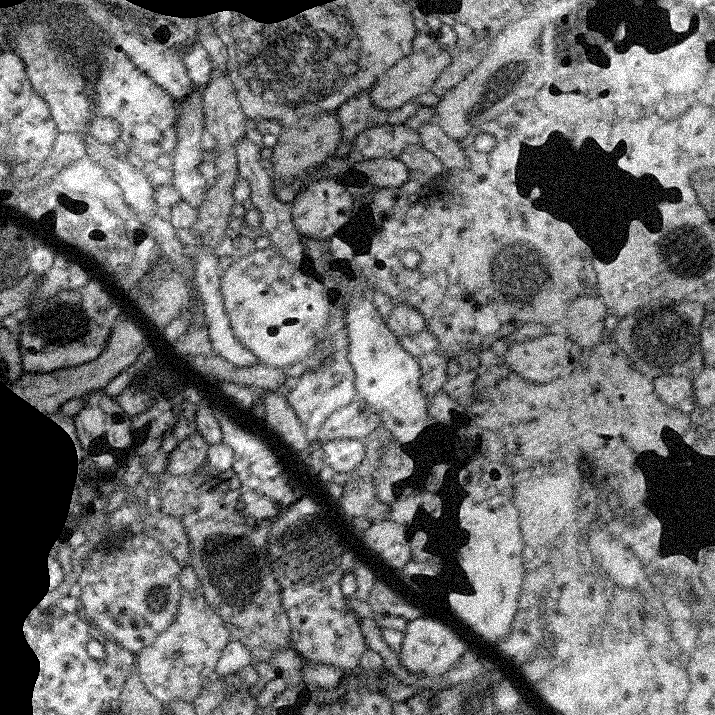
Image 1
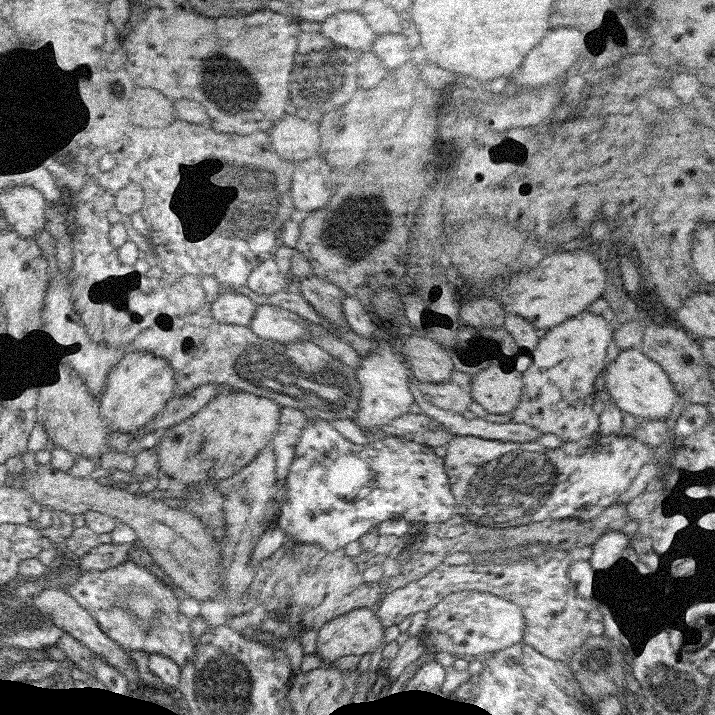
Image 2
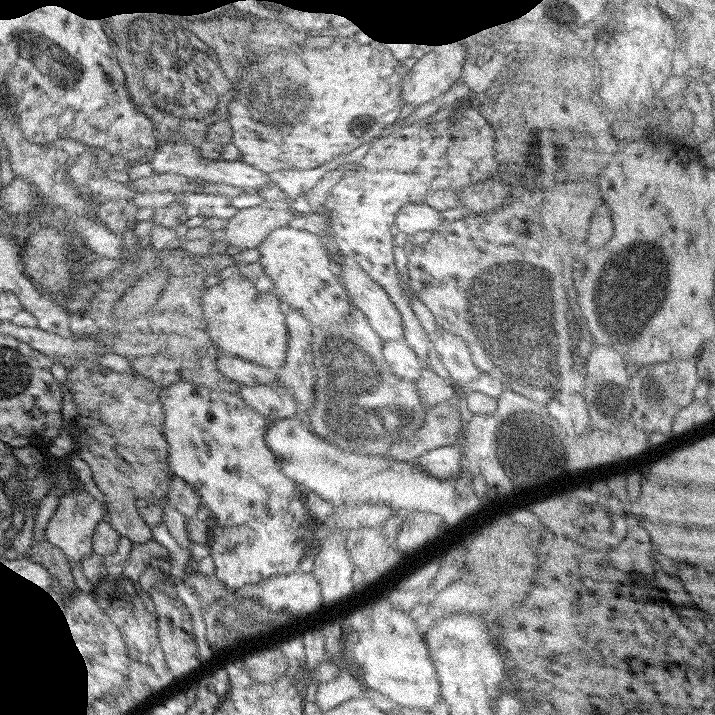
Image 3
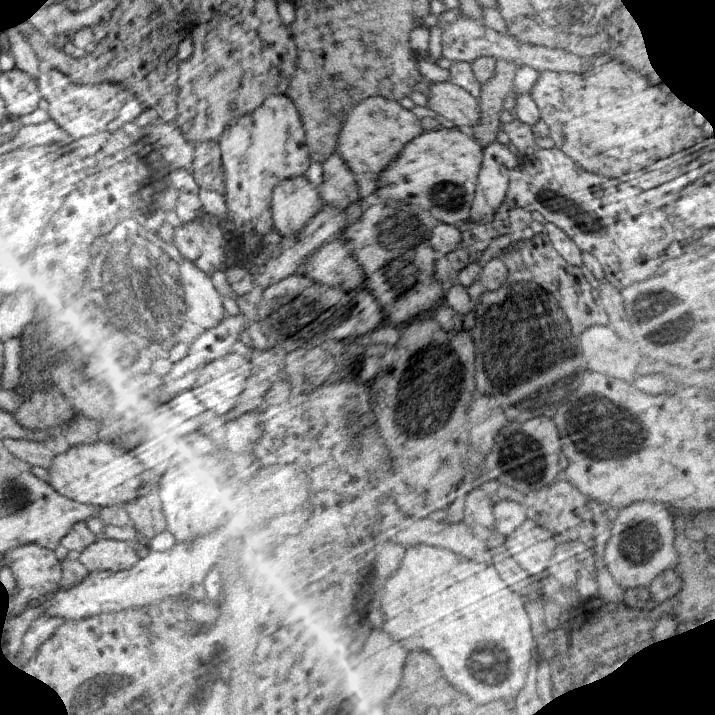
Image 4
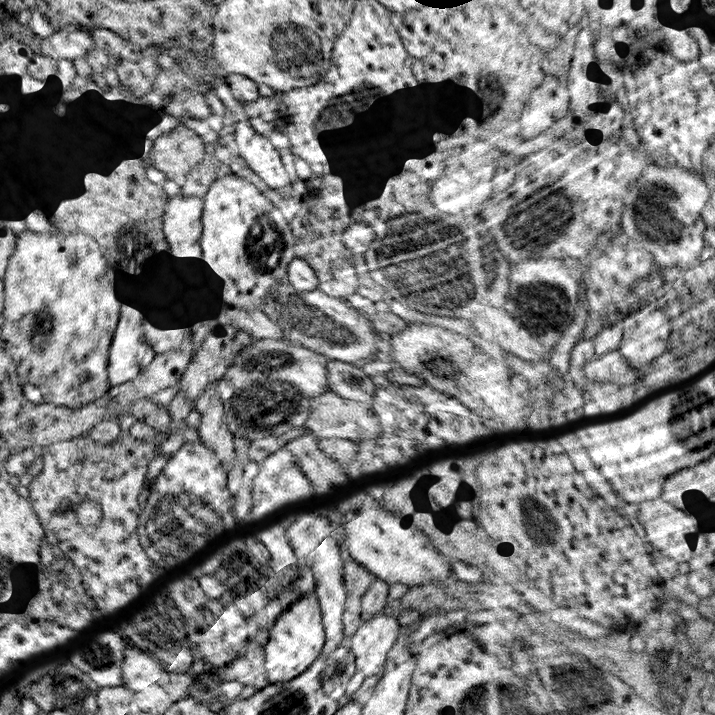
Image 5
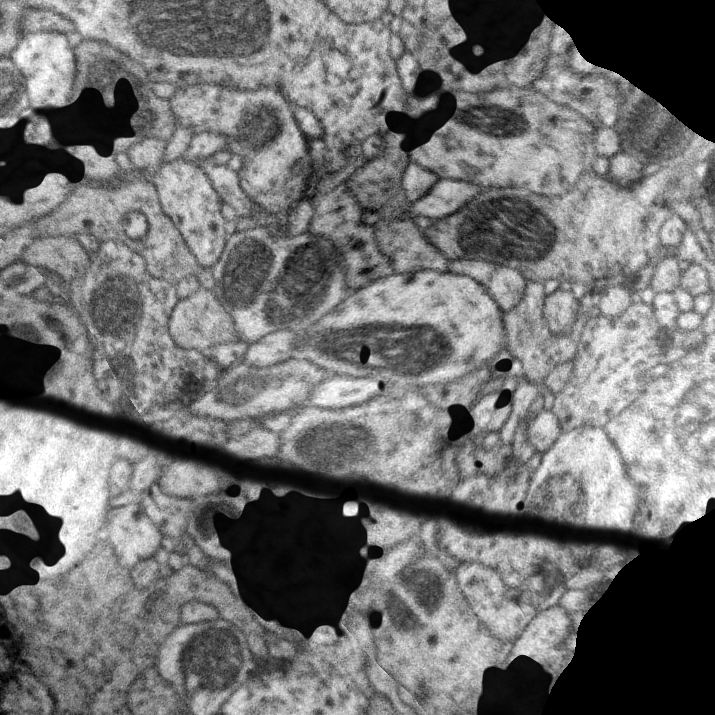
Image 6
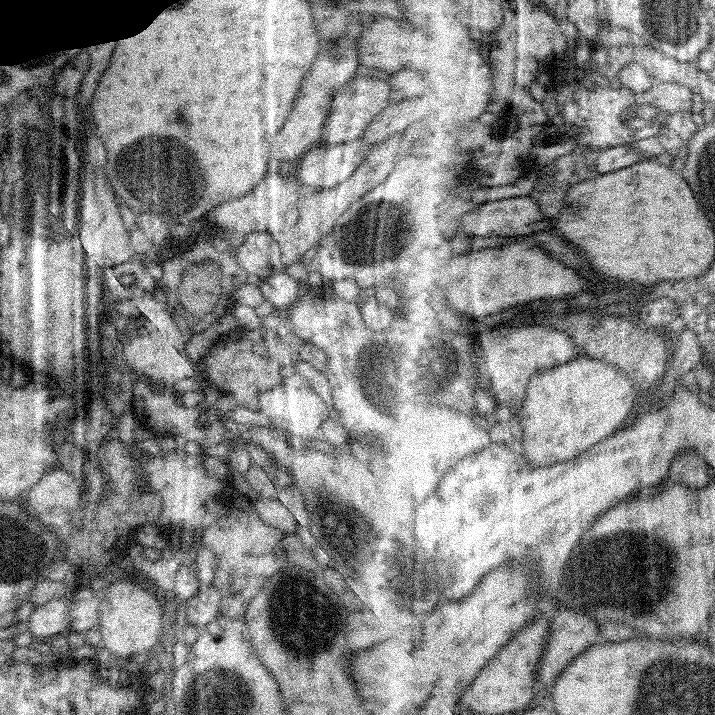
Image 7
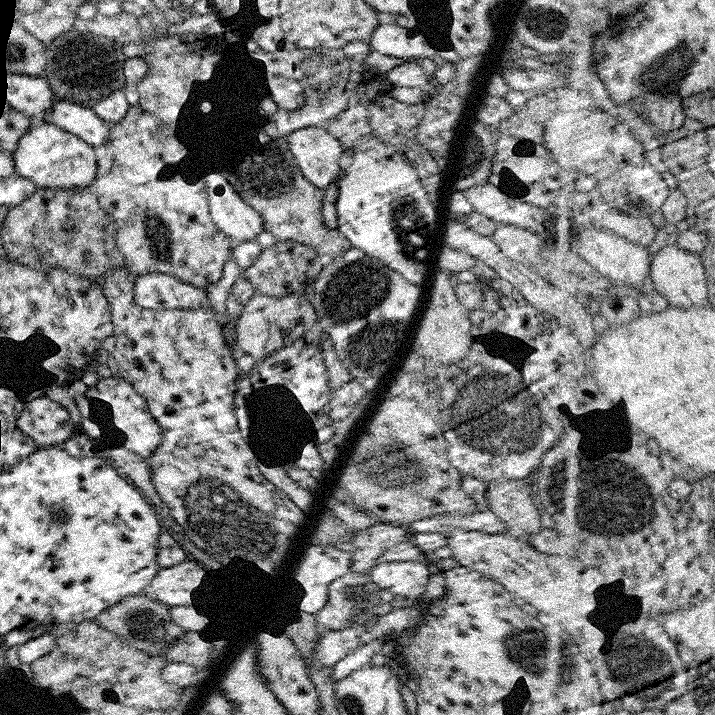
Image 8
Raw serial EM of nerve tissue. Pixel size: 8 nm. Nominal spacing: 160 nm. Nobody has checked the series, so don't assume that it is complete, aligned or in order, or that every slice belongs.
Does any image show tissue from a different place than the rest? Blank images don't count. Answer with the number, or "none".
7

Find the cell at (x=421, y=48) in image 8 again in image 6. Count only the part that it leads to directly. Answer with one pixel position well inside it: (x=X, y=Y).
(x=545, y=430)

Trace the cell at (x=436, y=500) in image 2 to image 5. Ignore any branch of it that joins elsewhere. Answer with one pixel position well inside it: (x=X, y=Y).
(x=128, y=356)

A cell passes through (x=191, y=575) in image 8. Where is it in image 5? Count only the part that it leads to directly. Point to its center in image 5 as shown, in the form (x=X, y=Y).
(x=141, y=672)

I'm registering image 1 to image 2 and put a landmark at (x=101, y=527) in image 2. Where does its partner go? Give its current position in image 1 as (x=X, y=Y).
(x=173, y=206)

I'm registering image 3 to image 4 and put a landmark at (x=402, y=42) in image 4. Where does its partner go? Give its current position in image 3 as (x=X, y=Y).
(x=153, y=258)

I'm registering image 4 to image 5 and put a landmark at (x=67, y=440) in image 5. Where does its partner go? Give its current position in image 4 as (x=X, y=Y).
(x=170, y=133)

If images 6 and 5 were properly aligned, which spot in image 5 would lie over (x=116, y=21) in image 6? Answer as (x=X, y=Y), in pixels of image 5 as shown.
(x=222, y=633)

